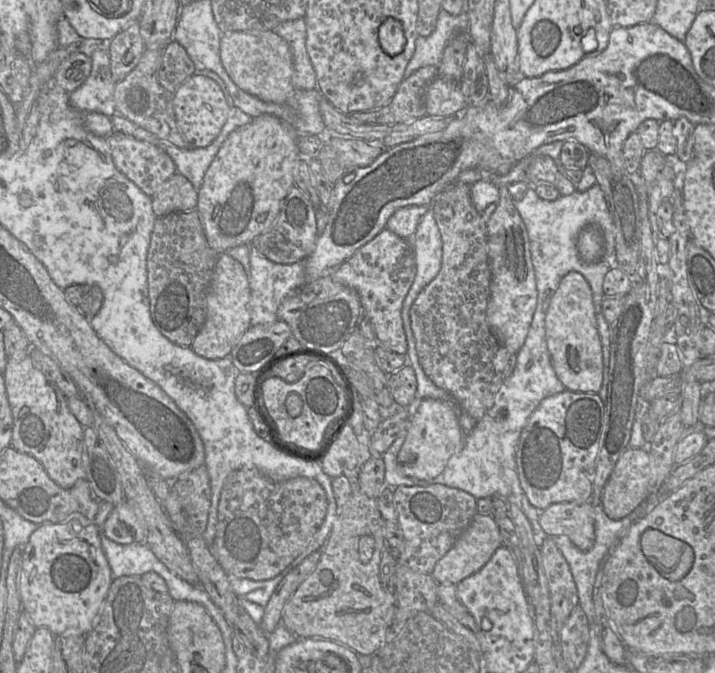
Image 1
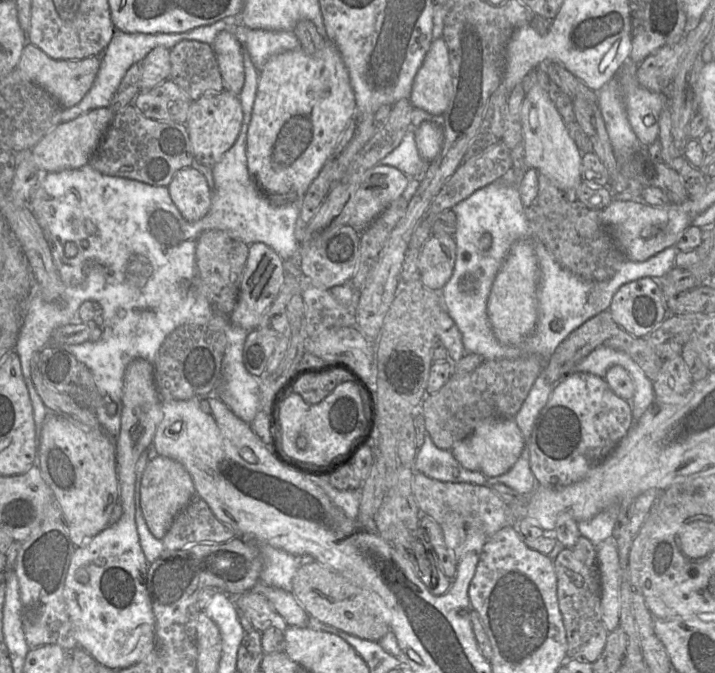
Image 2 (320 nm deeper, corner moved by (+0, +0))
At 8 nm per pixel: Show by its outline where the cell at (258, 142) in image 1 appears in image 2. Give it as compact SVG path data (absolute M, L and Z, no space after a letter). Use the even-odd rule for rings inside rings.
M324 37L324 45L314 55L306 54L301 48L283 52L272 56L260 70L256 97L252 109L251 122L247 132L246 156L247 167L257 188L270 199L273 204L302 204L302 200L312 182L320 173L324 164L331 158L342 134L351 121L356 120L356 101L353 88L351 86L349 72L343 62L341 54L336 45Z

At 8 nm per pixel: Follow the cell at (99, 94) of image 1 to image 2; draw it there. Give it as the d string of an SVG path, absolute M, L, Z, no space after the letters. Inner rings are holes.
M219 20L210 25L204 25L183 33L125 33L120 30L114 31L111 41L104 50L103 58L100 60L100 67L94 82L83 97L83 99L73 107L63 108L61 122L68 122L93 109L109 107L112 98L117 91L127 70L135 63L140 63L144 57L155 47L163 46L172 49L176 44L184 40L194 40L208 45L212 45L218 32L228 27L223 20Z

